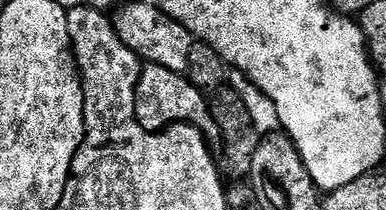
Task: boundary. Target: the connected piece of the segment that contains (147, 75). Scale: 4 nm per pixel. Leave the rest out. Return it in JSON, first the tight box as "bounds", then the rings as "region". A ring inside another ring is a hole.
{"bounds":[135,64,222,146],"region":[[[142,64],[138,85],[135,87],[135,119],[149,133],[159,133],[169,125],[194,125],[210,146],[222,144],[219,124],[209,110],[210,98],[189,81],[185,73],[176,73],[167,67]]]}

